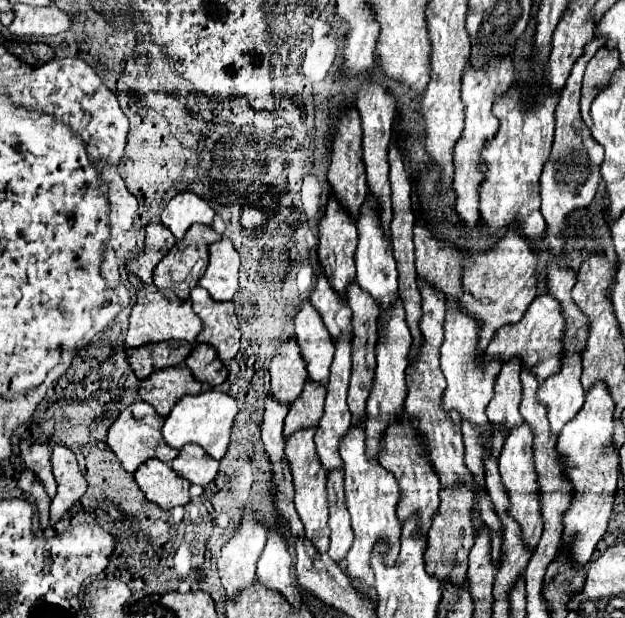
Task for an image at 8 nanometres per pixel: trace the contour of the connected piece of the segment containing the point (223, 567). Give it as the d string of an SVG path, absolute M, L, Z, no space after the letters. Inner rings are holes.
M247 513L235 535L221 549L217 561L219 577L229 599L235 601L243 587L255 583L255 565L265 549L265 541L267 531L257 523L253 513Z

